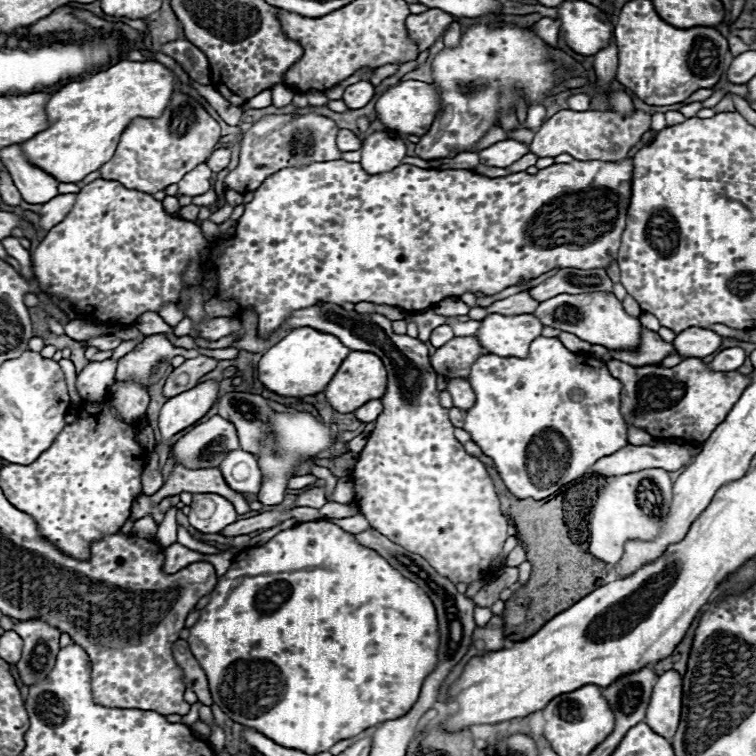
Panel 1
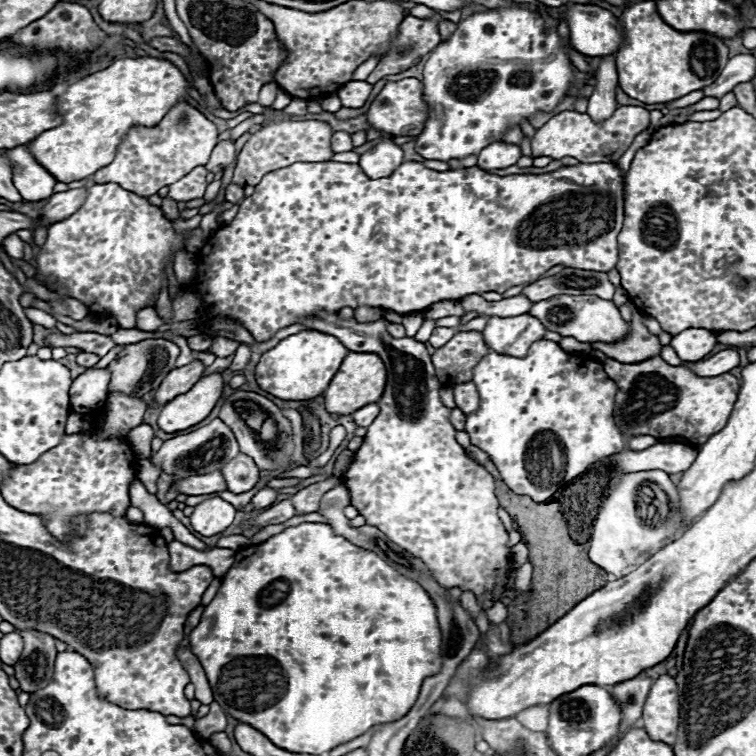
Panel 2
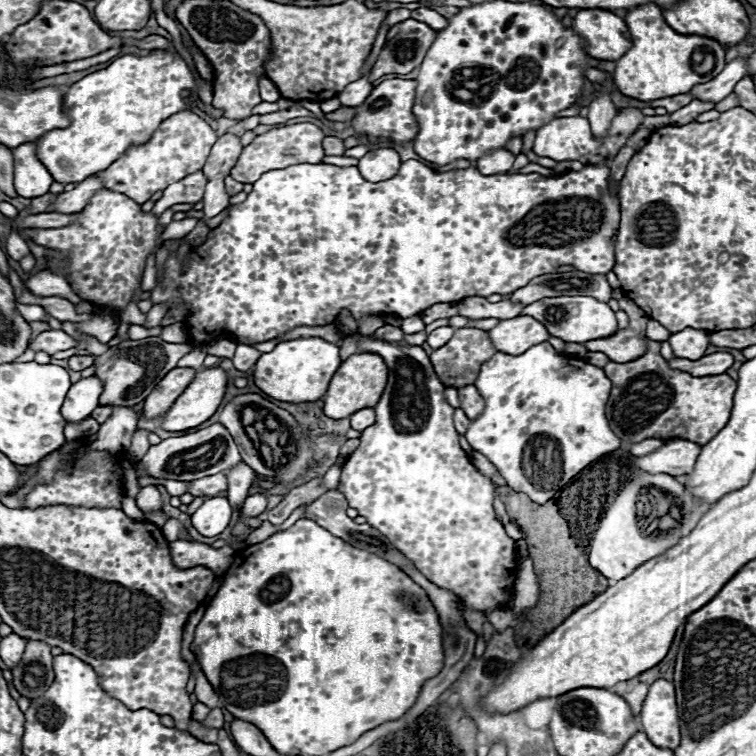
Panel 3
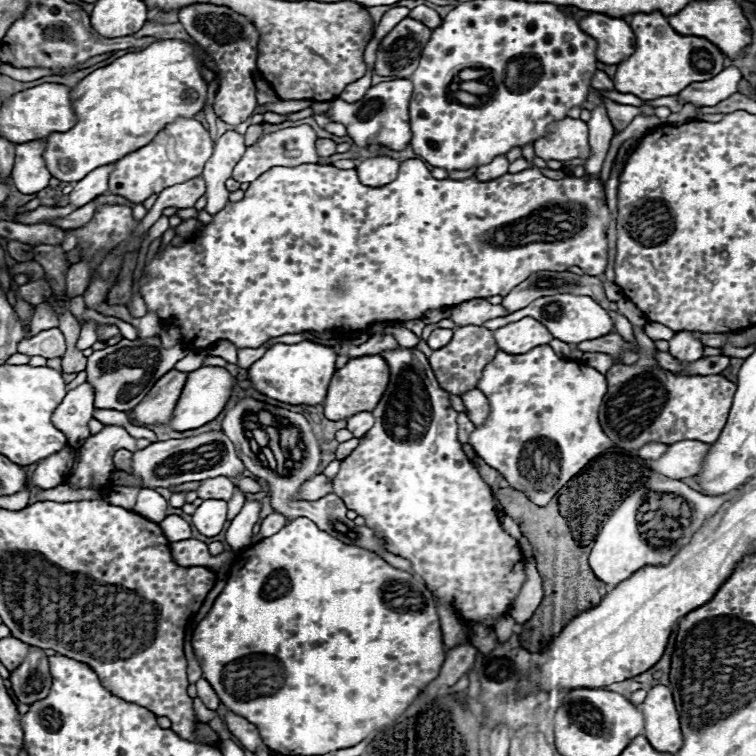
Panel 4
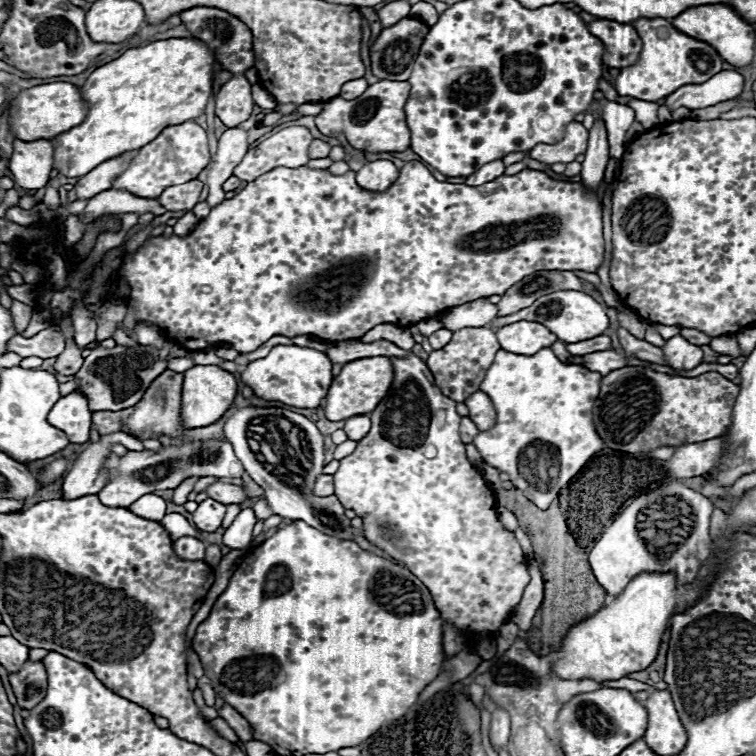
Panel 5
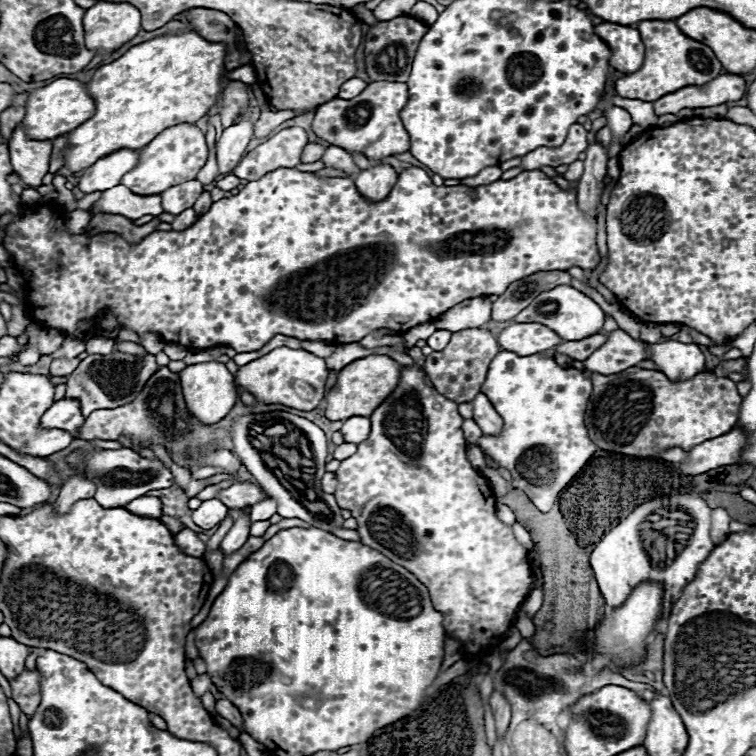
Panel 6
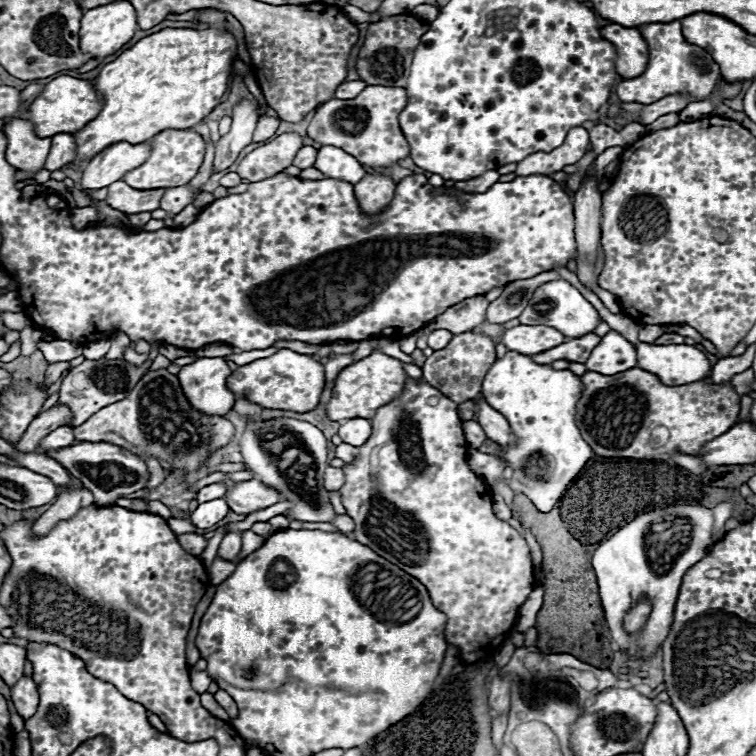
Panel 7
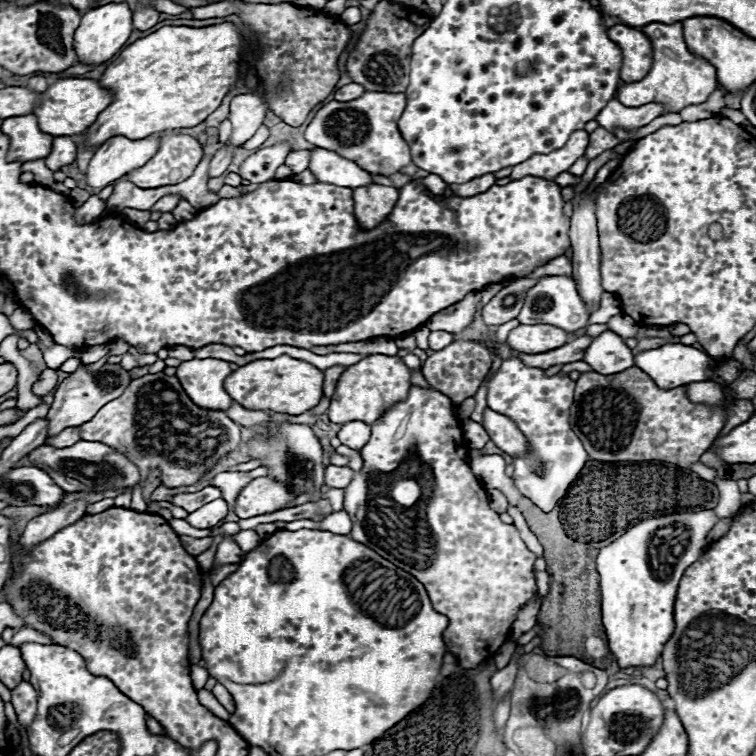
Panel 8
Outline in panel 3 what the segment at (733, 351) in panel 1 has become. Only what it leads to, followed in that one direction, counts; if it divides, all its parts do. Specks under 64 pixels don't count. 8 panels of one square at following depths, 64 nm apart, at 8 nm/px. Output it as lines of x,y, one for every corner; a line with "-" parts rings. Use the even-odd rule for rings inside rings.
716,352
694,362
684,358
674,358
668,364
674,366
676,370
686,370
692,376
718,376
724,374
734,364
734,356
728,352

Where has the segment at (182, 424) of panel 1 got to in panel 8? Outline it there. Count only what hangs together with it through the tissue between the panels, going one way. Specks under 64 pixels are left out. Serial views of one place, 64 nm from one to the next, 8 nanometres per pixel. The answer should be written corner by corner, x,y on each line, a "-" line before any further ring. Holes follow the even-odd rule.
194,358
178,366
178,380
186,390
188,398
206,410
228,410
232,398
224,390
224,380
230,374
230,366
216,358

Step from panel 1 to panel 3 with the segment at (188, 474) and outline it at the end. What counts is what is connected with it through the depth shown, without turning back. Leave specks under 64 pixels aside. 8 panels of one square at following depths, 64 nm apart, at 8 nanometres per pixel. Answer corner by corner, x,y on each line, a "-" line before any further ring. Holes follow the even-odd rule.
212,474
206,478
198,478
194,482
188,482
188,492
192,496
214,496
224,490
228,490
228,482
224,474

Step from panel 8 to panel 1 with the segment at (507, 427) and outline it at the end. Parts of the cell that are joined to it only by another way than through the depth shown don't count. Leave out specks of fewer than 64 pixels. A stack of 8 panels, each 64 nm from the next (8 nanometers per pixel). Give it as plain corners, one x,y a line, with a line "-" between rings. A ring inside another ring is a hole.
448,378
446,390
450,392
452,402
454,402
456,408
468,410
474,404
474,390
472,390
468,380
464,380
464,378

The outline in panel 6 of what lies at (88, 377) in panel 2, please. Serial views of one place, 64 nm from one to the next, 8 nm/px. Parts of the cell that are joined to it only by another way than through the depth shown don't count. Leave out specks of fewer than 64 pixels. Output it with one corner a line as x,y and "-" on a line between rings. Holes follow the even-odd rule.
62,398
62,400
54,402
50,406
50,410
46,410
46,414
42,416
42,426
66,430
72,434
72,438
78,438
78,432
84,426
84,420
86,418
82,416
80,402
74,398

